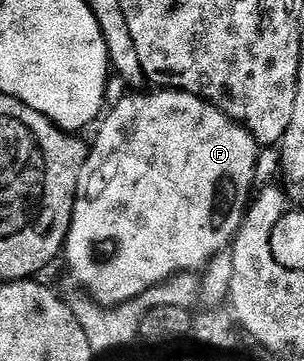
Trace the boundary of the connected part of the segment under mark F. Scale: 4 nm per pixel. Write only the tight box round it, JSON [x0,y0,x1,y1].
[62,89,262,308]

